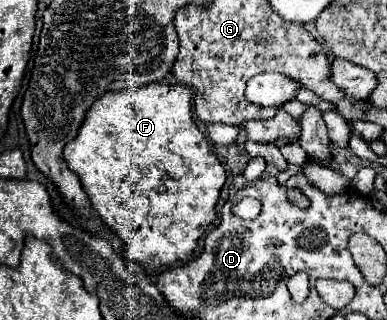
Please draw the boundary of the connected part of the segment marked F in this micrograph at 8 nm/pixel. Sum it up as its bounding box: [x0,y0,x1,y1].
[64,83,226,271]

